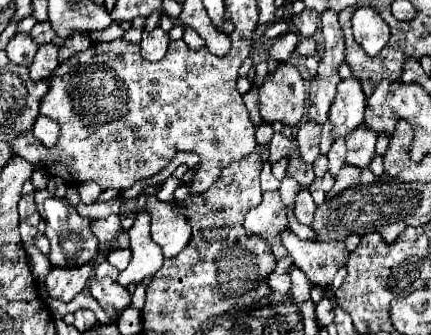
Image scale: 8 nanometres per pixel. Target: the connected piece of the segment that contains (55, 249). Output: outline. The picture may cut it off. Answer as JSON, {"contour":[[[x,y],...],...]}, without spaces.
{"contour":[[[45,198],[43,200],[43,214],[47,222],[45,236],[51,242],[51,252],[49,252],[49,262],[51,266],[81,266],[85,262],[95,260],[99,242],[95,234],[91,232],[93,228],[93,218],[83,218],[77,214],[77,210],[65,200],[65,198]]]}

